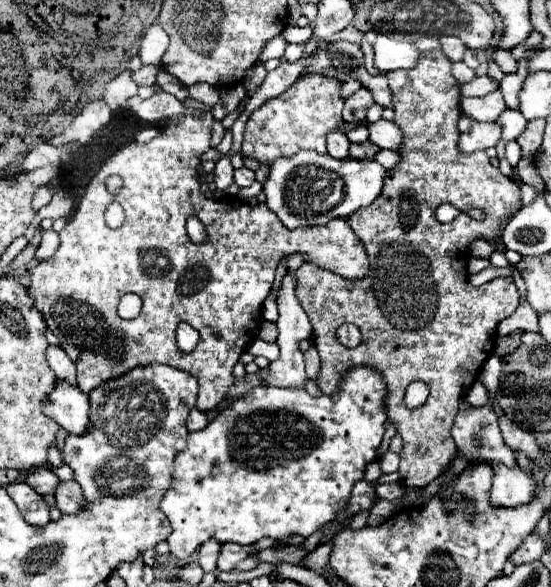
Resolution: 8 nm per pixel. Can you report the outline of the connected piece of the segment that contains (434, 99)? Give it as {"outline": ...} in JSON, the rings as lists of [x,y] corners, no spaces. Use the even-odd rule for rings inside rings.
{"outline":[[[426,51],[416,67],[386,73],[394,99],[394,123],[398,123],[404,133],[402,147],[396,151],[400,161],[390,169],[390,179],[386,179],[382,195],[370,207],[362,207],[362,211],[354,211],[354,215],[348,217],[352,231],[360,243],[364,243],[368,253],[370,273],[352,281],[312,263],[302,263],[296,271],[296,297],[312,323],[312,343],[320,353],[320,375],[316,385],[322,393],[332,395],[342,375],[354,365],[370,365],[382,371],[390,389],[386,401],[388,419],[396,423],[398,435],[404,441],[398,469],[404,487],[428,485],[450,463],[456,453],[450,427],[458,413],[458,405],[470,385],[478,379],[484,361],[494,351],[498,323],[516,311],[520,299],[511,277],[498,277],[480,287],[468,283],[468,245],[474,239],[492,239],[496,233],[502,233],[502,219],[514,215],[522,205],[520,187],[490,165],[486,151],[458,151],[460,131],[456,125],[460,119],[460,83],[452,77],[450,67],[452,61],[442,51]],[[442,203],[452,203],[462,213],[450,223],[440,223],[436,219],[436,209]],[[470,209],[482,209],[484,221],[472,219],[468,215]],[[342,323],[354,323],[360,327],[362,343],[356,349],[346,349],[338,341],[336,329]],[[412,381],[424,381],[430,387],[430,397],[420,409],[408,409],[404,405],[404,391]]]}

